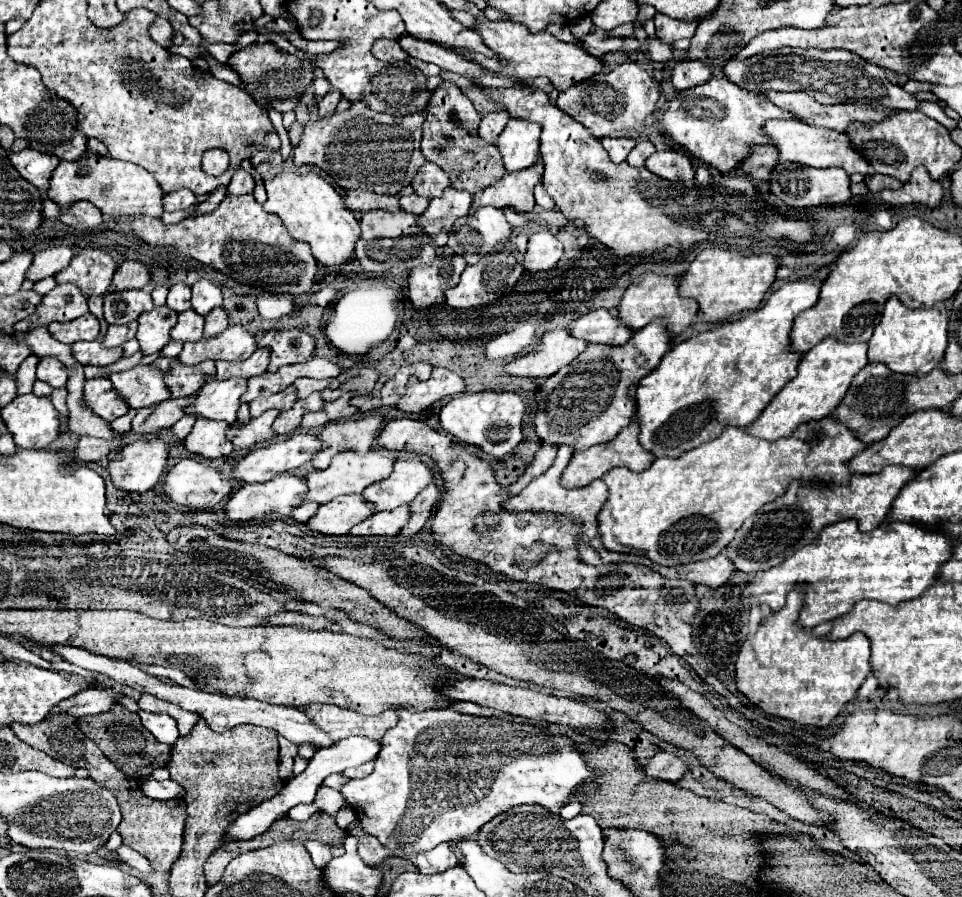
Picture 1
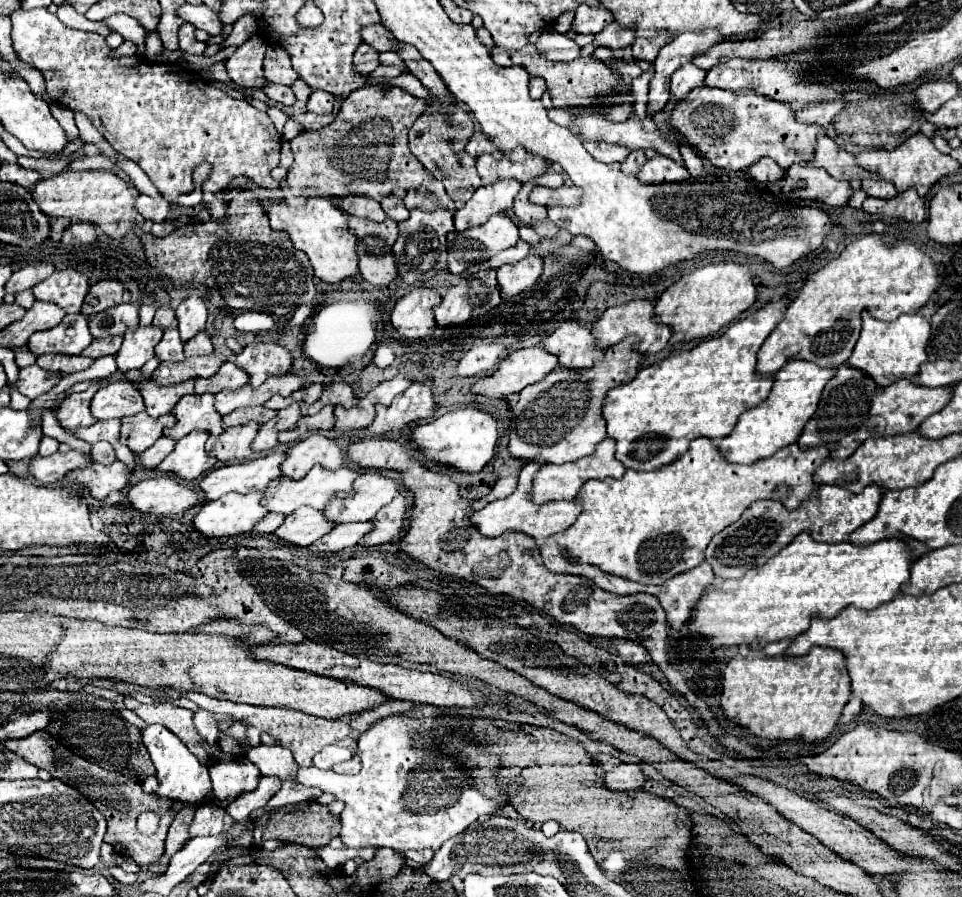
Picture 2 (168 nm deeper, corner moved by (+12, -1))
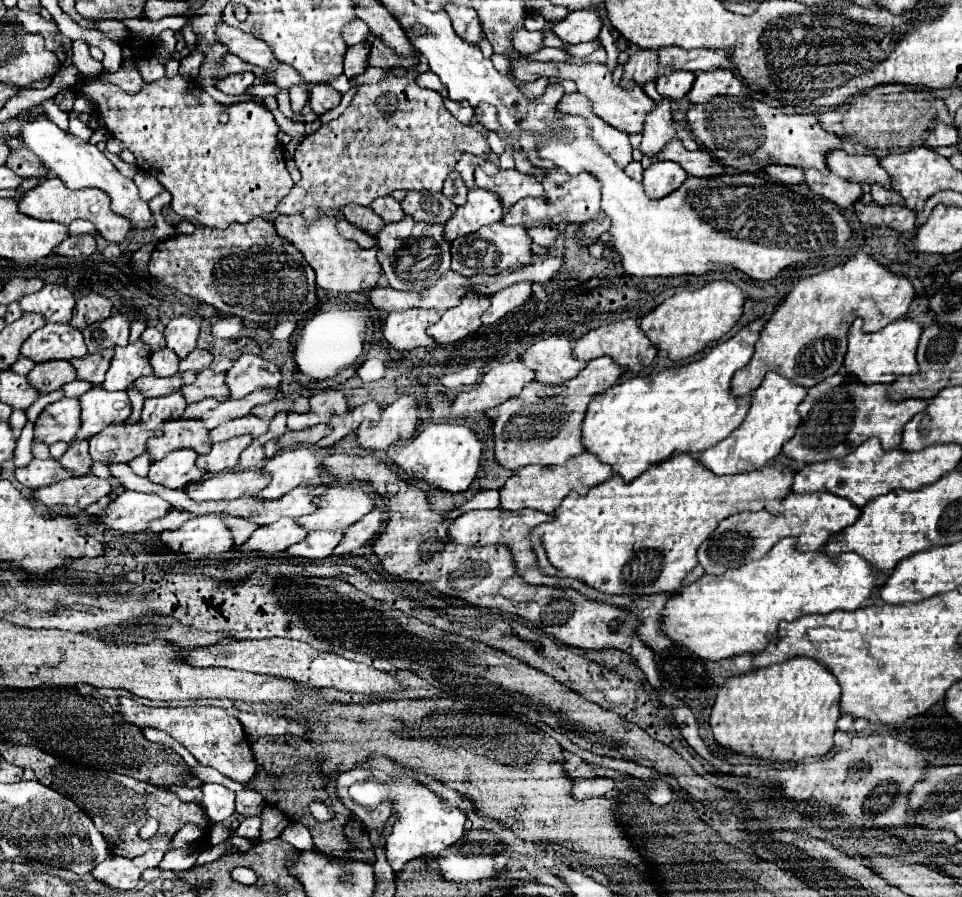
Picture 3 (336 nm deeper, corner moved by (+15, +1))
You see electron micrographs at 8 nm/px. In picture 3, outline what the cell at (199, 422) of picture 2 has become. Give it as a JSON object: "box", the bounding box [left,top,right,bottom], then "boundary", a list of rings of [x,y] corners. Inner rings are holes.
{"box":[147,417,211,461],"boundary":[[[185,417],[169,419],[161,425],[161,431],[163,431],[163,437],[149,439],[147,451],[151,453],[153,461],[163,459],[169,451],[181,449],[181,447],[195,449],[197,453],[209,453],[211,439],[201,419],[185,419]]]}

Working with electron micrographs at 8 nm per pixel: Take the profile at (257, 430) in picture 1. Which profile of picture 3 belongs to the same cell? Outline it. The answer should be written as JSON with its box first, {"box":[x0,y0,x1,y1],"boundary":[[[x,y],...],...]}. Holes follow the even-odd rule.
{"box":[205,435,251,473],"boundary":[[[239,435],[221,443],[213,443],[213,449],[205,457],[205,469],[213,473],[235,469],[241,451],[251,443],[251,439],[251,435]]]}

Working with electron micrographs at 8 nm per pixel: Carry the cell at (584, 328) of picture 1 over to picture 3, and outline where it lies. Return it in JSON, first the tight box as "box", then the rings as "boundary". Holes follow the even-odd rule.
{"box":[523,335,587,383],"boundary":[[[549,335],[533,343],[523,353],[523,361],[535,371],[535,379],[541,383],[563,383],[577,377],[587,365],[573,355],[571,339],[565,335]]]}

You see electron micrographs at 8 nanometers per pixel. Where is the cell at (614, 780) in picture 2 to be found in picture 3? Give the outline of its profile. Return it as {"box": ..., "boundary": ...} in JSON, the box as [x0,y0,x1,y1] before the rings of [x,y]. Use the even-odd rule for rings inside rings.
{"box":[573,777,615,799],"boundary":[[[591,777],[591,779],[583,779],[577,783],[577,787],[573,787],[573,797],[577,799],[589,799],[589,797],[599,797],[599,795],[607,795],[613,787],[615,787],[615,779],[609,777]]]}

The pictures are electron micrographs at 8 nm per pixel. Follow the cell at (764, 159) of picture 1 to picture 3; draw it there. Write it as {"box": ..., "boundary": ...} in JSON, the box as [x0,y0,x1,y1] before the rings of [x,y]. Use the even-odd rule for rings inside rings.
{"box":[763,165,803,183],"boundary":[[[767,165],[763,169],[769,179],[781,181],[781,183],[801,183],[803,181],[803,169],[789,167],[789,165]]]}

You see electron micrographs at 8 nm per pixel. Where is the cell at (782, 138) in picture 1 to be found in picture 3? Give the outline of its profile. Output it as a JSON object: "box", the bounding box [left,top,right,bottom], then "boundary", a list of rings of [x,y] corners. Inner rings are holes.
{"box":[825,149,891,187],"boundary":[[[833,149],[827,153],[825,163],[831,173],[851,183],[881,183],[883,187],[891,187],[891,177],[875,155],[847,155],[845,151]]]}

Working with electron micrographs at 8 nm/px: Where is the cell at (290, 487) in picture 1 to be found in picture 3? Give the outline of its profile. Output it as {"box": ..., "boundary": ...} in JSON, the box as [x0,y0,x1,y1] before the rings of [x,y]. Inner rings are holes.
{"box":[161,513,233,559],"boundary":[[[225,513],[193,517],[175,531],[163,531],[161,543],[171,551],[185,553],[189,559],[215,559],[233,547],[233,537],[225,525]]]}

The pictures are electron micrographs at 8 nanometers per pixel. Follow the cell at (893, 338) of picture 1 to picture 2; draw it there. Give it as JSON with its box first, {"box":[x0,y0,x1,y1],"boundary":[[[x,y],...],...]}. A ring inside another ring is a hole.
{"box":[848,311,930,387],"boundary":[[[866,311],[862,313],[860,339],[852,351],[848,363],[866,375],[872,375],[876,385],[888,387],[898,379],[912,379],[920,365],[926,361],[926,343],[930,337],[930,323],[922,315],[900,315],[892,323],[872,319]]]}

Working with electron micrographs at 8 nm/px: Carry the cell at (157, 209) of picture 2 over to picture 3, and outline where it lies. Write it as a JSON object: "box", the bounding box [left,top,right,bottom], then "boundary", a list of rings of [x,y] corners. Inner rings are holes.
{"box":[17,115,151,227],"boundary":[[[37,115],[37,117],[17,117],[19,123],[21,123],[21,131],[19,131],[19,137],[21,141],[25,143],[25,147],[35,153],[41,163],[49,169],[49,171],[55,171],[55,175],[59,179],[63,179],[63,183],[69,187],[69,189],[83,189],[83,187],[97,187],[97,189],[103,189],[109,197],[111,197],[111,207],[115,213],[131,219],[131,223],[137,227],[141,223],[147,223],[151,221],[151,211],[149,211],[149,205],[147,201],[143,201],[139,197],[139,191],[135,187],[135,183],[127,177],[123,177],[115,165],[91,143],[85,143],[81,139],[77,139],[75,135],[71,135],[69,131],[63,131],[59,129],[49,117],[45,115]]]}

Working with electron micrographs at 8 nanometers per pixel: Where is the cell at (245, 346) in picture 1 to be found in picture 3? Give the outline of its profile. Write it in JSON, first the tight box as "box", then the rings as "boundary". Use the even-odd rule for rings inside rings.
{"box":[135,371,197,397],"boundary":[[[179,371],[171,377],[157,377],[157,375],[147,375],[135,381],[135,387],[141,389],[145,397],[161,397],[169,395],[173,391],[179,391],[183,385],[195,383],[197,373],[195,371]]]}

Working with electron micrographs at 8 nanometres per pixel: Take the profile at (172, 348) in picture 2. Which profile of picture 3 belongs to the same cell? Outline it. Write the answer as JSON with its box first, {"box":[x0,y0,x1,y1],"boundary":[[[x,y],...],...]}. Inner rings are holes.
{"box":[151,347,179,377],"boundary":[[[161,347],[159,351],[151,353],[151,365],[153,373],[159,377],[169,377],[179,371],[179,357],[173,355],[169,347]]]}

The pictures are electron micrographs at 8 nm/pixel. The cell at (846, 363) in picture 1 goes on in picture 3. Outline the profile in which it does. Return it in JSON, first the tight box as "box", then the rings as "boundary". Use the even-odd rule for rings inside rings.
{"box":[699,371,807,475],"boundary":[[[773,371],[767,373],[763,383],[753,391],[753,401],[745,421],[727,439],[703,451],[699,461],[715,475],[733,475],[733,473],[761,469],[775,455],[779,455],[781,447],[795,435],[795,429],[801,423],[801,415],[797,407],[805,399],[805,395],[807,395],[807,387],[779,373]]]}

